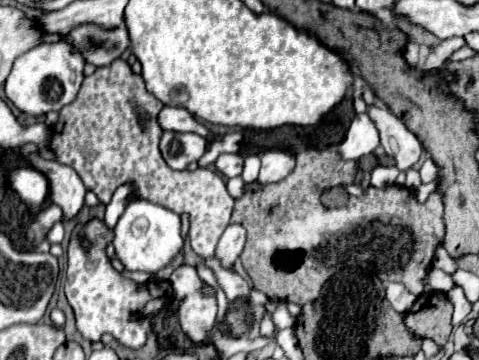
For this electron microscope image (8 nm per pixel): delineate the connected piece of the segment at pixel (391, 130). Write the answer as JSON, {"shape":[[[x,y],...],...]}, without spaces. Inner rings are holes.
{"shape":[[[384,103],[368,107],[368,113],[380,131],[380,145],[386,155],[396,159],[396,167],[400,171],[408,171],[422,153],[422,143],[418,137],[408,131],[408,127],[394,113],[390,113]]]}

